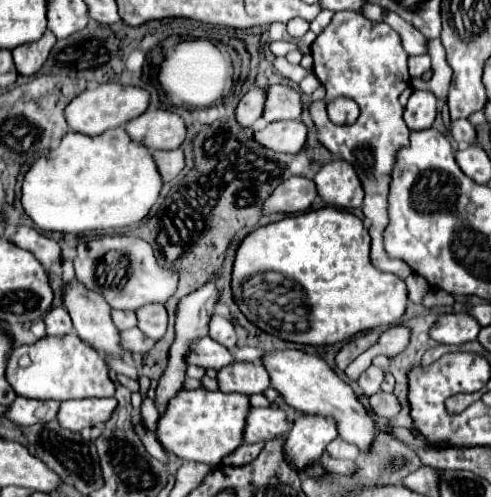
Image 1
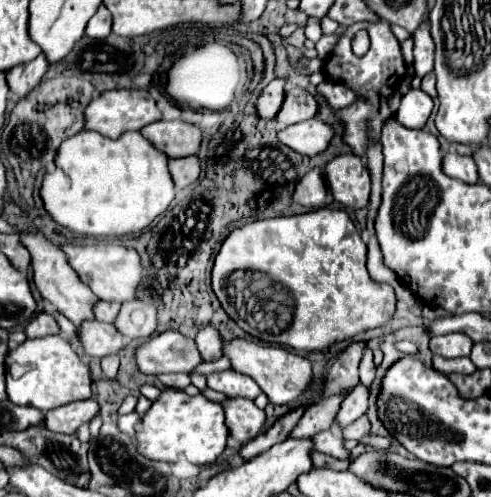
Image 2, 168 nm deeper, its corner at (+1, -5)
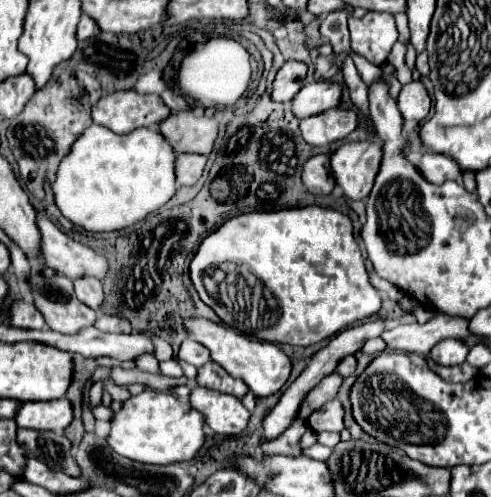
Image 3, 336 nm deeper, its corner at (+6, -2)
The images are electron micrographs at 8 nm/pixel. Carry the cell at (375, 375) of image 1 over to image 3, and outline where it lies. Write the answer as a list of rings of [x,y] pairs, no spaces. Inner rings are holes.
[[[338,399],[328,401],[308,417],[308,425],[312,431],[342,431],[344,429],[344,407]]]

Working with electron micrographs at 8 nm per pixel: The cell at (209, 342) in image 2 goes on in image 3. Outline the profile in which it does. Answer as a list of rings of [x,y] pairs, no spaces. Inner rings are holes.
[[[190,337],[182,341],[180,345],[180,351],[178,351],[178,359],[180,361],[186,361],[186,363],[192,363],[194,367],[200,367],[204,365],[206,361],[210,361],[210,353],[204,345],[200,345],[198,341],[192,341]]]

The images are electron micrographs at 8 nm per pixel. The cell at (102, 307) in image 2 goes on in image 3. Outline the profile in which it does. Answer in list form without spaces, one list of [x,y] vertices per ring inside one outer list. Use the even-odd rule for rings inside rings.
[[[84,277],[80,281],[74,281],[74,289],[76,289],[76,297],[88,305],[90,309],[98,311],[102,301],[104,301],[104,289],[100,281],[92,281],[92,277]]]

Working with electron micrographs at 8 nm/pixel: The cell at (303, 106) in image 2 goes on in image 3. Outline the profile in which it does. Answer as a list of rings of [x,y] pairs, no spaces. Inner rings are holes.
[[[318,81],[304,85],[298,95],[290,101],[292,113],[298,119],[322,113],[330,107],[338,107],[340,101],[340,85],[330,83],[330,81]]]

